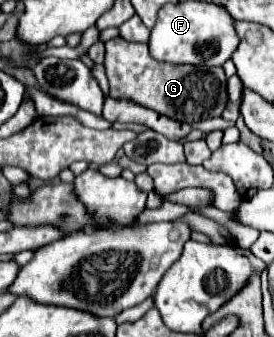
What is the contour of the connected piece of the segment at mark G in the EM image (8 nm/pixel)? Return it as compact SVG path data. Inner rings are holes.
M115 37L105 43L105 73L109 79L111 97L133 99L147 109L189 125L211 117L221 117L229 101L223 67L203 69L203 65L159 63L149 55L145 43L125 41L123 37Z

